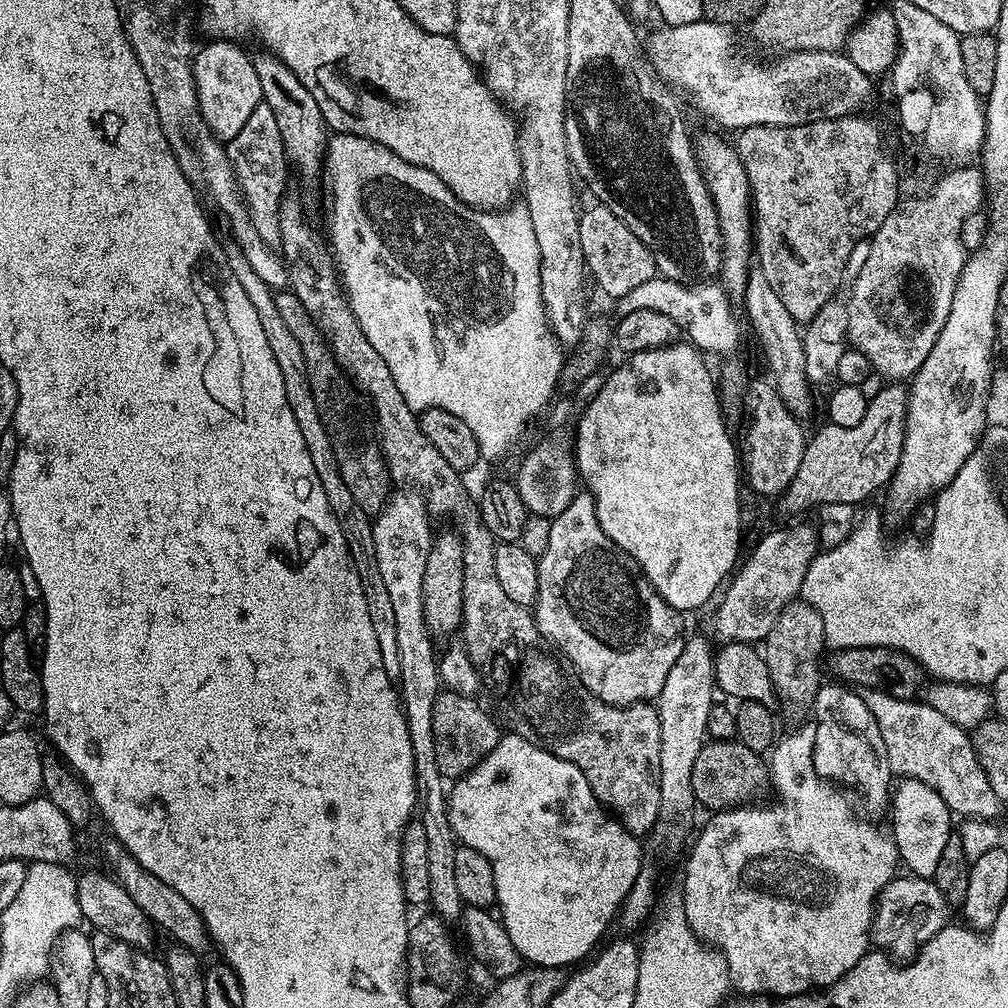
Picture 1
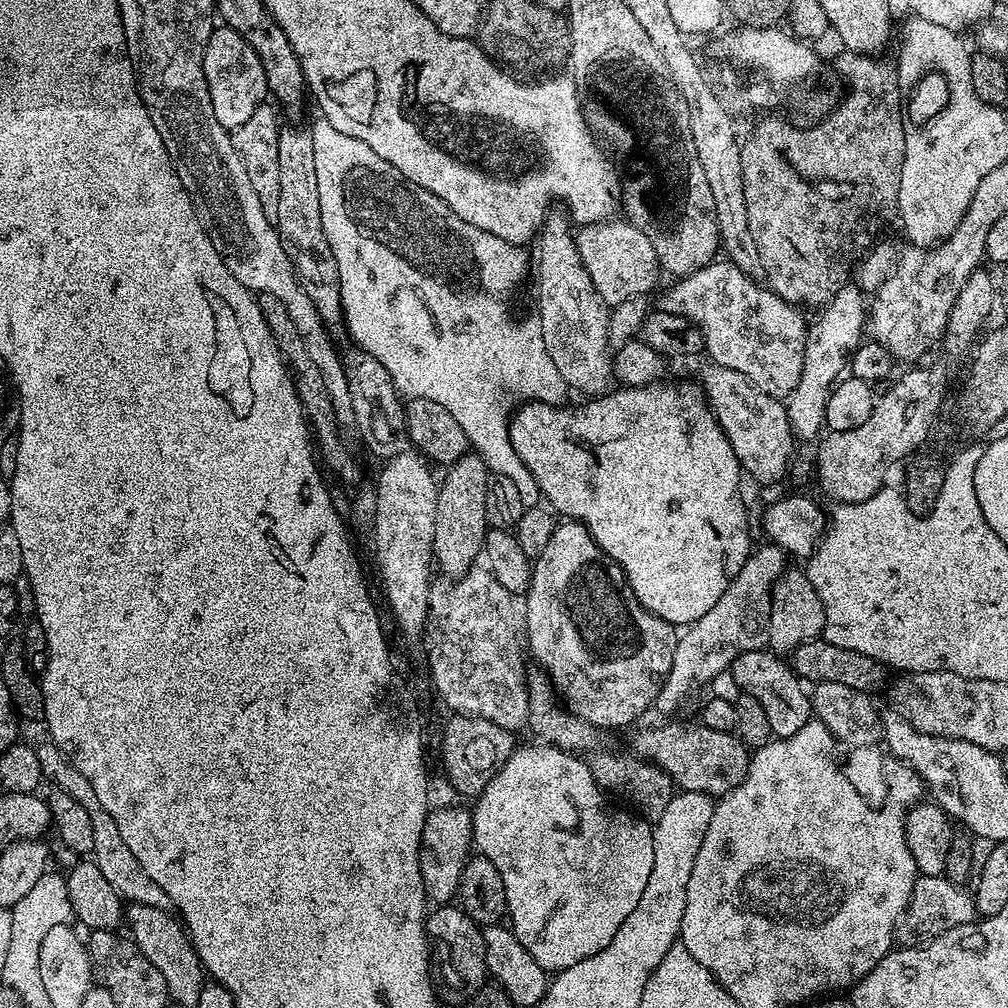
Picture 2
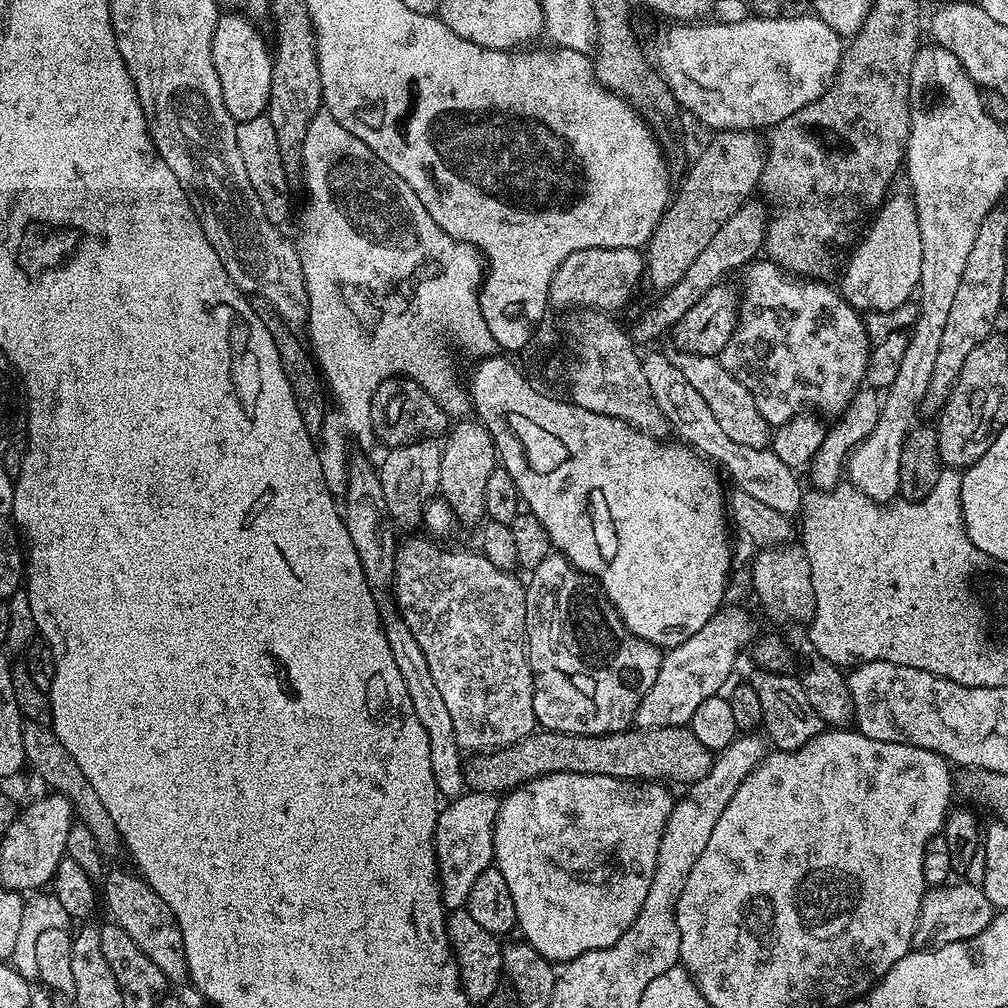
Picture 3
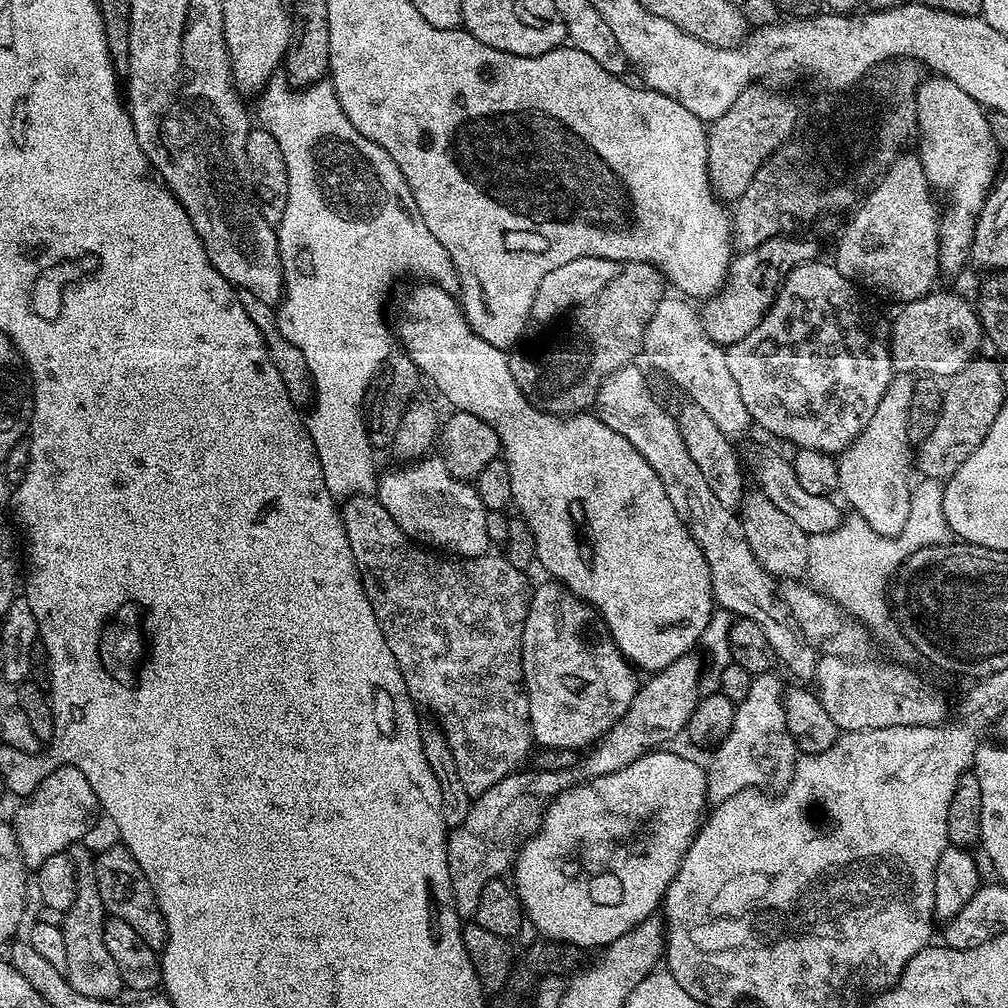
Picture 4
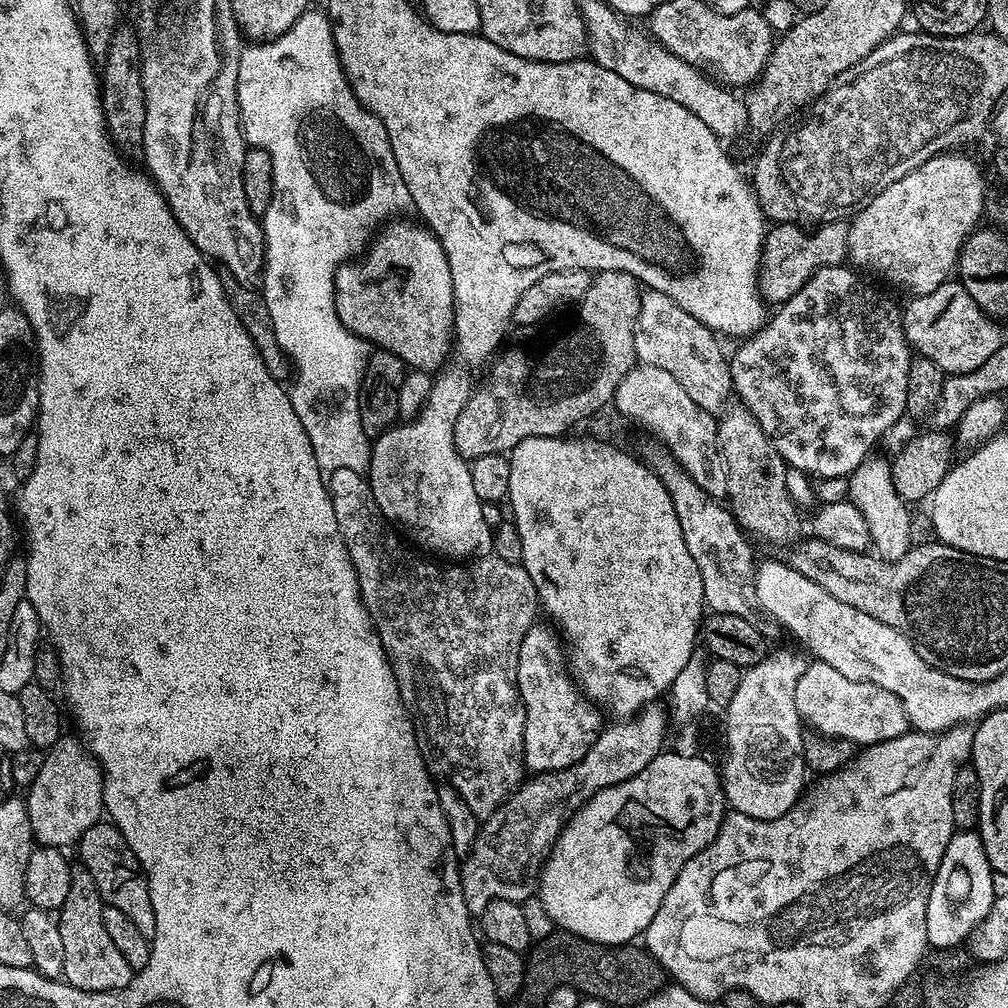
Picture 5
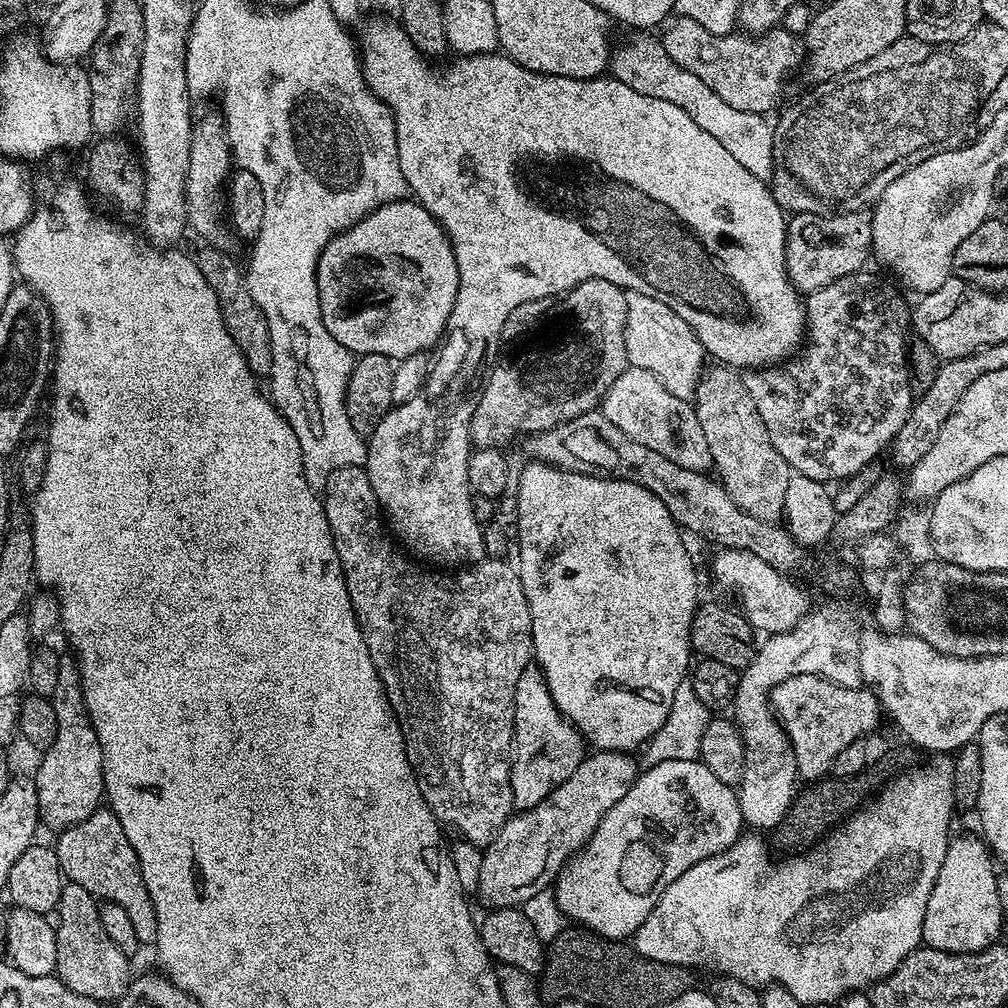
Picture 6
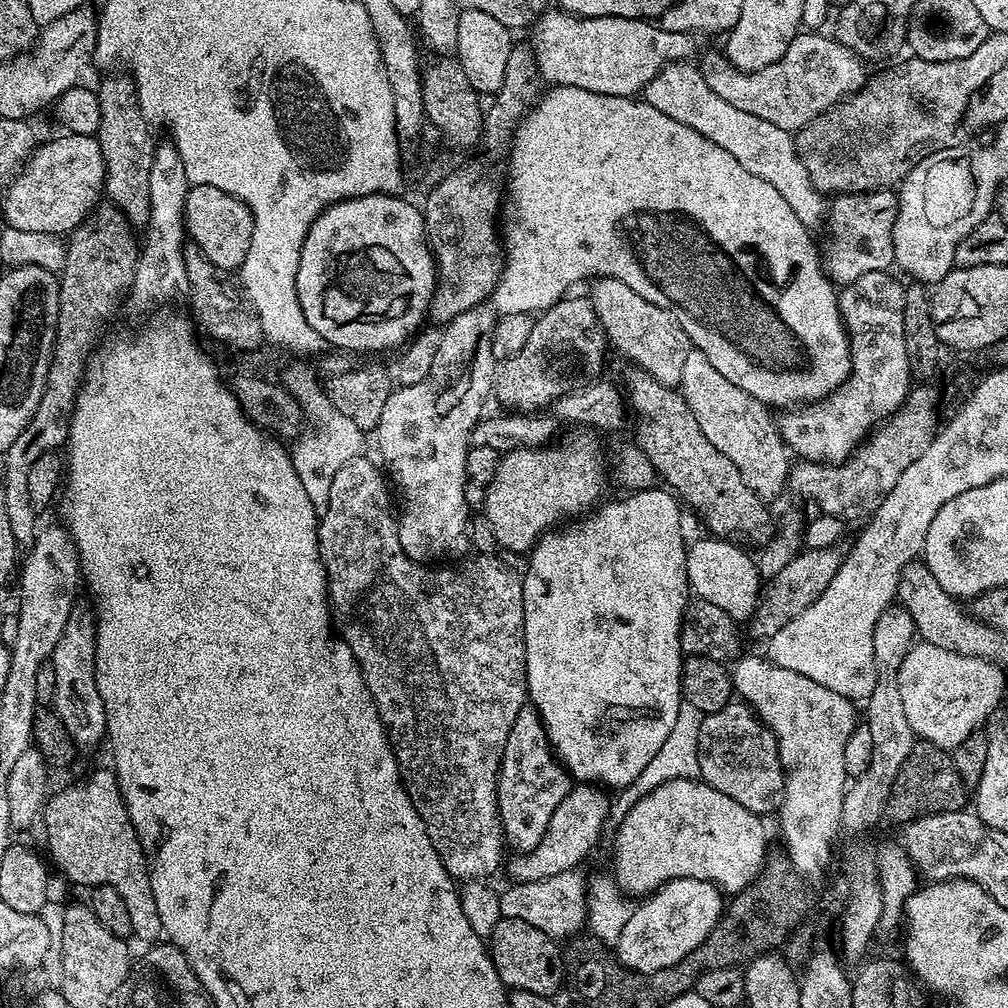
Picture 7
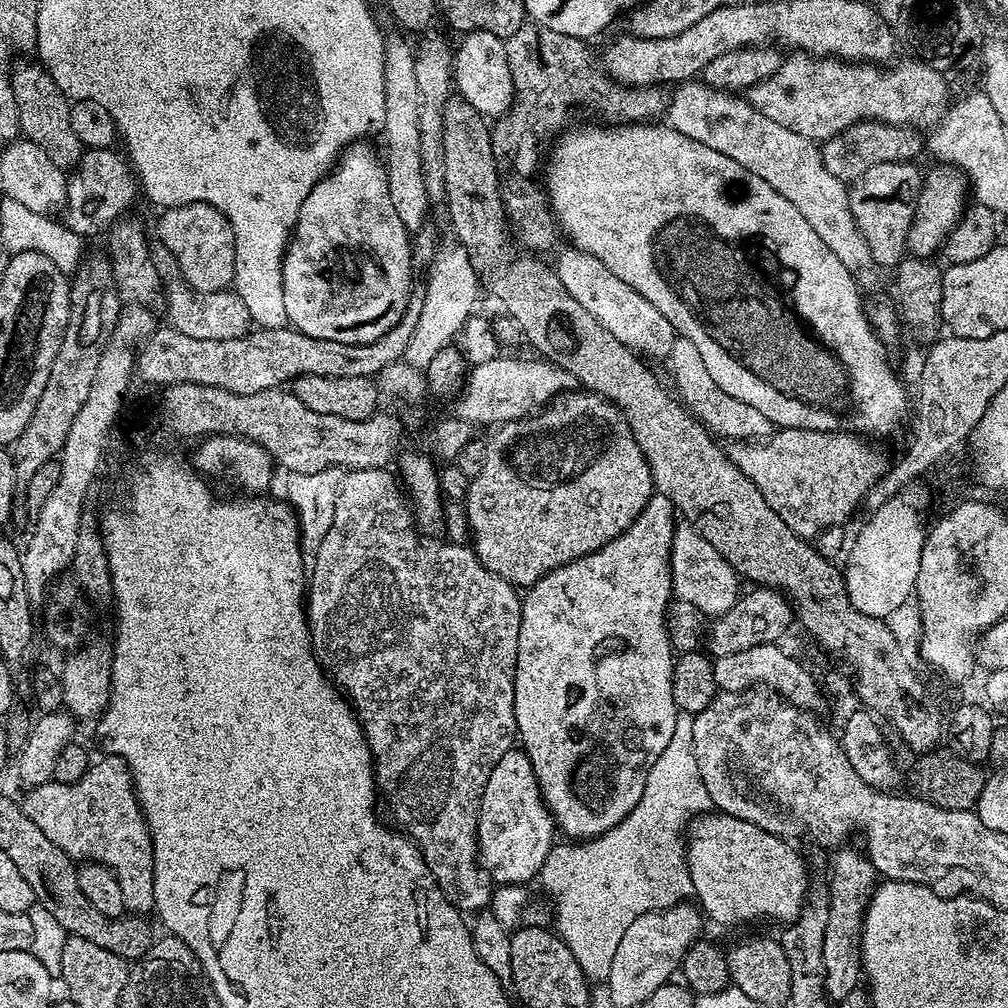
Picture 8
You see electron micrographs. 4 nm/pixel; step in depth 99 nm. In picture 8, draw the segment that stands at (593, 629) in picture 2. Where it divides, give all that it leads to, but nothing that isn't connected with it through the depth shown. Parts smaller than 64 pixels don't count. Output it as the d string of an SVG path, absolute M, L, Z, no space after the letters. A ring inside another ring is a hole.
M513 746L509 752L502 754L498 766L490 770L490 778L486 778L486 790L482 790L480 817L476 827L476 850L484 875L496 886L527 885L528 880L535 881L550 850L554 847L552 835L557 835L557 832L552 811L546 806L544 795L540 792L540 783L534 774L534 766L530 766L530 758L519 747Z

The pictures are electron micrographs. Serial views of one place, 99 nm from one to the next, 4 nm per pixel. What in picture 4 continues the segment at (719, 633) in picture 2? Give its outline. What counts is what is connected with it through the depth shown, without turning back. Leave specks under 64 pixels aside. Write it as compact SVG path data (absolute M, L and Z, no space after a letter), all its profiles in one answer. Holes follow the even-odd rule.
M689 654L678 658L678 662L670 662L670 666L651 673L647 679L634 694L630 710L626 710L626 714L622 714L622 718L587 753L589 756L584 760L585 777L605 776L622 770L630 766L630 762L653 751L654 746L663 745L660 744L663 740L672 740L685 731L691 712L702 697L701 657Z

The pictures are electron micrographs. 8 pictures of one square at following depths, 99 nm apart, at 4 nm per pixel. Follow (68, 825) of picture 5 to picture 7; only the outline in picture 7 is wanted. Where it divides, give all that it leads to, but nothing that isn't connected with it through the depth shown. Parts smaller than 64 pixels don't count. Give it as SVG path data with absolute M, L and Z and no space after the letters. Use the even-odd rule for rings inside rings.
M78 602L73 606L66 630L54 646L54 698L52 704L56 717L66 726L72 741L81 749L92 748L103 741L108 734L106 706L102 706L102 694L98 694L96 681L96 617L91 603Z

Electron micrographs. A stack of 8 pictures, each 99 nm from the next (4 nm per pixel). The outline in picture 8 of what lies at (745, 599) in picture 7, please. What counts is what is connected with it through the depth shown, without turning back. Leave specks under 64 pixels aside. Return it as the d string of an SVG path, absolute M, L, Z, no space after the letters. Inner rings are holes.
M684 522L677 527L672 539L672 590L675 599L682 602L690 602L705 617L715 618L726 614L730 606L734 606L742 595L741 577L736 575L735 570L698 534L698 530L691 524Z

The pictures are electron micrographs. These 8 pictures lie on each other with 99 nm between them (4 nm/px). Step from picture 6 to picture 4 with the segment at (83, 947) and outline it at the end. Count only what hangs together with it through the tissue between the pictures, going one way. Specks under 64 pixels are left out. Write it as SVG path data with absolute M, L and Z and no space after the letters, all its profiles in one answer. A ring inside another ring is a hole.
M81 842L68 847L68 856L74 862L74 906L62 916L62 938L66 938L66 966L63 975L68 977L70 986L78 990L78 994L86 994L86 998L99 1000L116 1000L119 992L125 991L122 974L118 974L118 966L114 958L110 958L110 950L106 950L104 922L106 913L102 894L98 890L98 874L96 873L96 856Z

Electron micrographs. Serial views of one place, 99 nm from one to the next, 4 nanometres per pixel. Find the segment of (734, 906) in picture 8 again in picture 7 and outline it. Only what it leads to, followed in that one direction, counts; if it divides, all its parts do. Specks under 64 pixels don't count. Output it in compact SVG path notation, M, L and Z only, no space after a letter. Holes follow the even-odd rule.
M689 778L687 780L667 780L662 786L658 786L647 796L641 796L635 801L636 805L629 810L624 816L624 821L620 824L620 829L616 832L616 845L612 848L612 868L616 885L620 887L621 892L632 898L647 898L653 892L657 892L663 884L668 884L672 880L681 880L682 878L698 878L711 884L715 884L724 894L735 894L743 892L748 888L753 880L759 877L764 871L764 865L768 859L770 845L768 845L768 836L764 833L764 828L760 825L761 817L757 813L746 810L746 806L734 802L734 798L721 794L720 791L714 790L714 786L704 783L699 778Z

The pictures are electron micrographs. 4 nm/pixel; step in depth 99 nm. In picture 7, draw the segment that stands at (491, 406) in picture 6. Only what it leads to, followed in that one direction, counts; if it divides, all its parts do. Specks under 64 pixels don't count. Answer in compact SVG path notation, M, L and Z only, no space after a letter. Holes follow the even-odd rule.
M575 295L539 313L522 350L499 365L494 377L494 400L505 404L508 407L505 409L520 414L547 409L568 392L575 392L603 373L600 371L604 368L604 355L610 352L608 337L591 299Z

